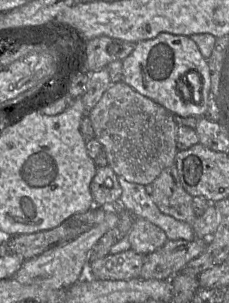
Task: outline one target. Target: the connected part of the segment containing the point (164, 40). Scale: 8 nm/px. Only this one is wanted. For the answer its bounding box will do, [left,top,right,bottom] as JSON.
[122,32,211,118]

